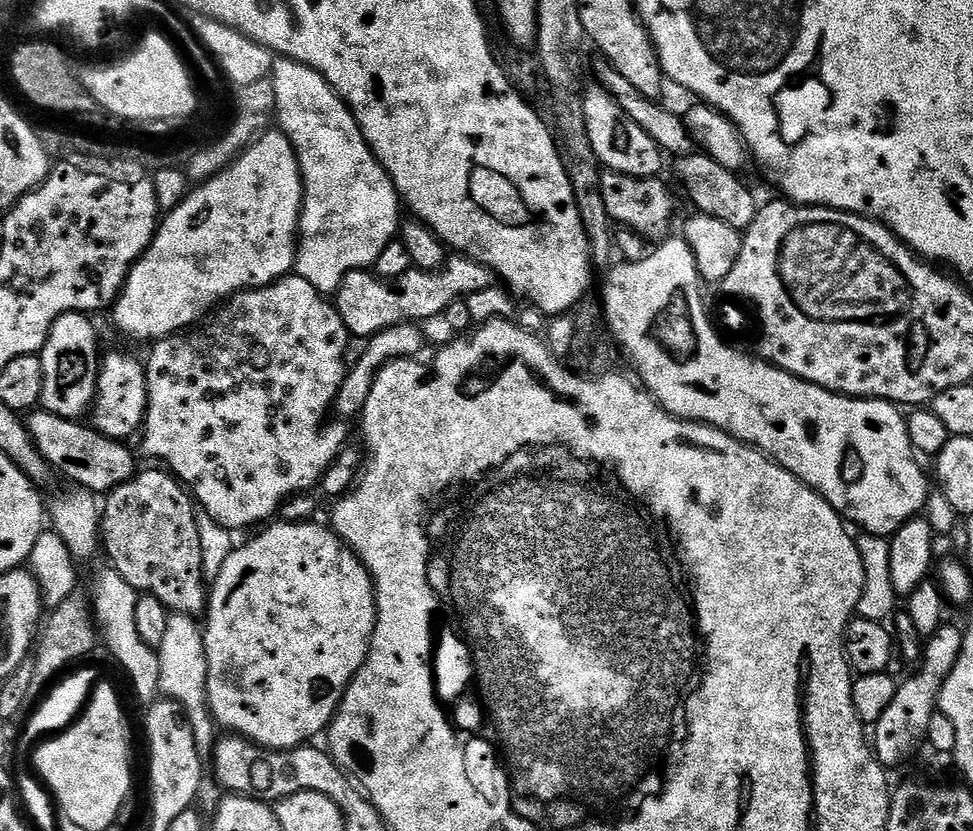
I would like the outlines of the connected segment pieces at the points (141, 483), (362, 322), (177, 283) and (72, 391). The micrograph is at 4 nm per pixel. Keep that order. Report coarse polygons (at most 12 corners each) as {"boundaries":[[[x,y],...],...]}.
{"boundaries":[[[137,471],[102,504],[102,548],[137,593],[208,608],[198,508]],[[466,255],[383,280],[352,272],[334,303],[353,337],[443,317],[496,273]],[[259,136],[159,221],[116,299],[132,340],[289,275],[304,180]],[[82,312],[54,322],[43,411],[80,420],[98,396],[102,351]]]}

